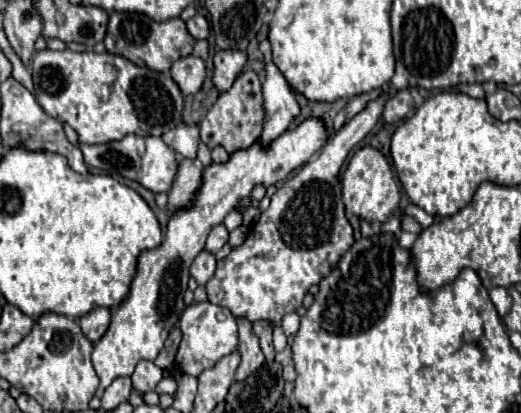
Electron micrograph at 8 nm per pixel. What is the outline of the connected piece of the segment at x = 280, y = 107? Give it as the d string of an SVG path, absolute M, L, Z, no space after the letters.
M268 40L260 42L260 50L265 62L262 92L264 92L264 108L266 108L266 122L264 122L260 140L268 144L272 142L272 138L278 138L284 130L288 130L292 120L298 116L300 108L286 78L280 74L280 70L272 62L270 42Z

